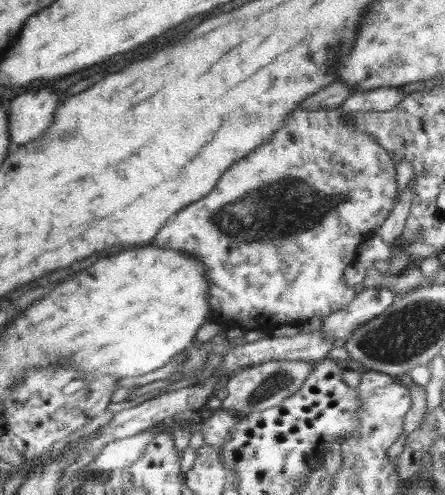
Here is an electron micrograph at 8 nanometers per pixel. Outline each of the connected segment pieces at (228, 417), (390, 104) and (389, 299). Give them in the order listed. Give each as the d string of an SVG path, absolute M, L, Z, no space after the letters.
M220 410L212 411L200 423L200 431L204 434L204 442L212 445L223 460L223 444L229 430L239 421L239 413L236 411Z
M378 87L366 92L354 92L336 109L344 114L388 111L398 106L406 95L402 87Z
M366 288L357 293L350 306L324 318L321 329L327 339L338 344L357 326L378 317L396 300L396 293L390 288Z

